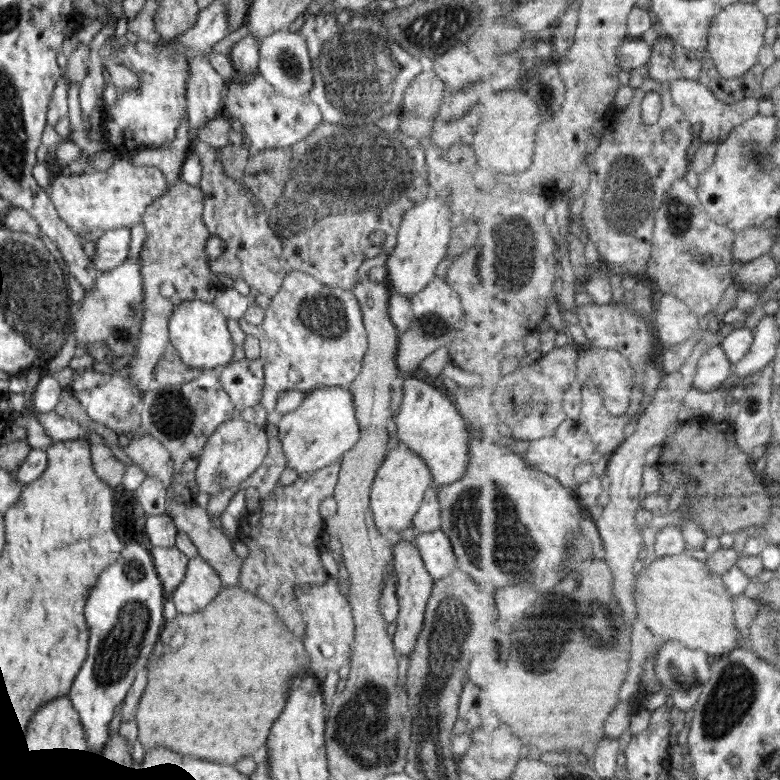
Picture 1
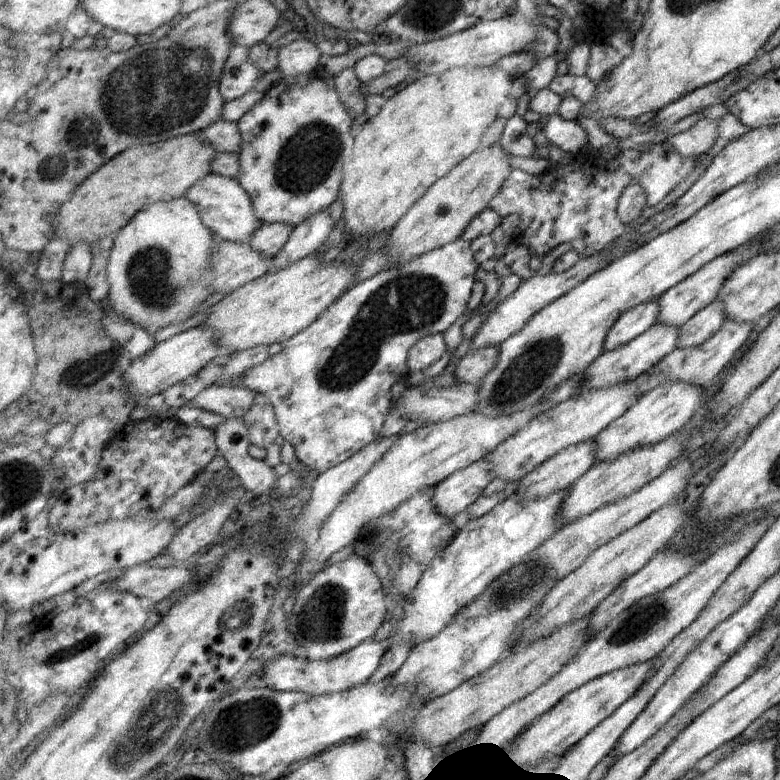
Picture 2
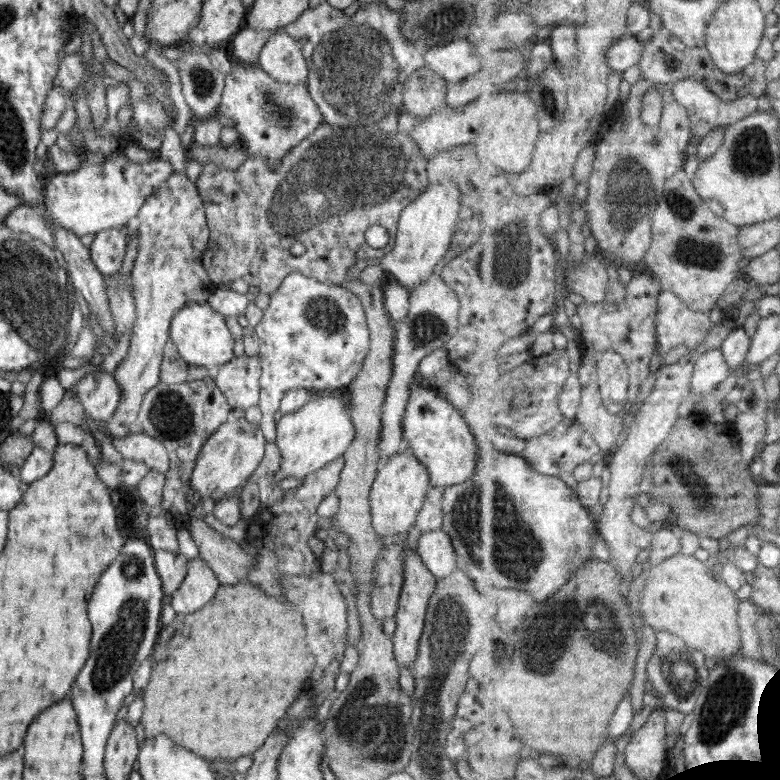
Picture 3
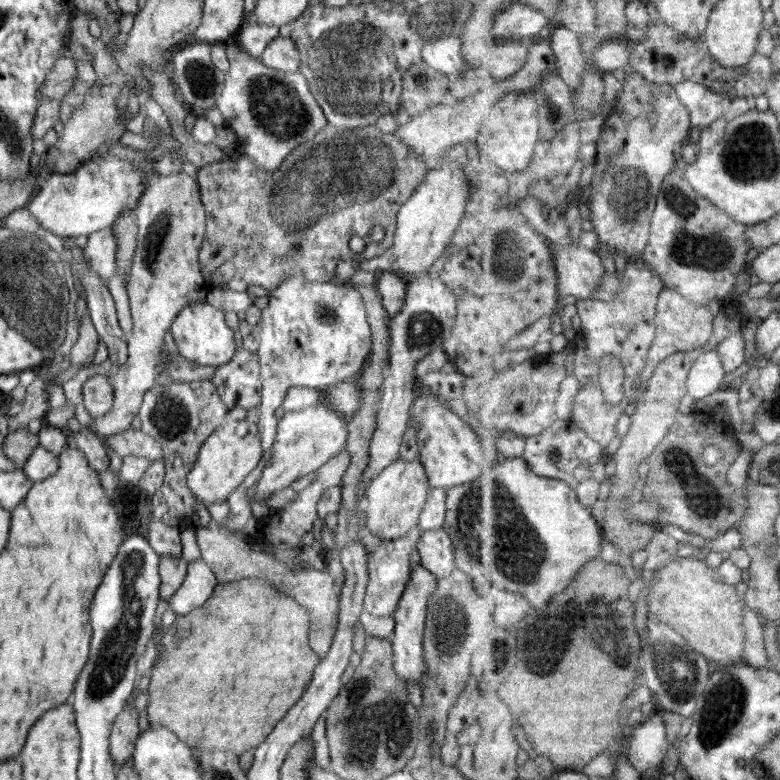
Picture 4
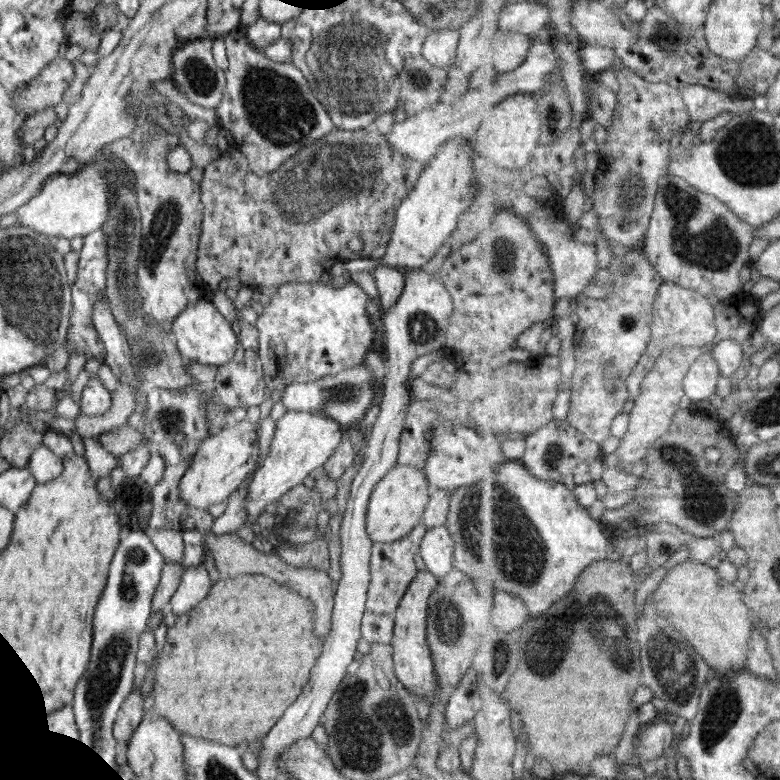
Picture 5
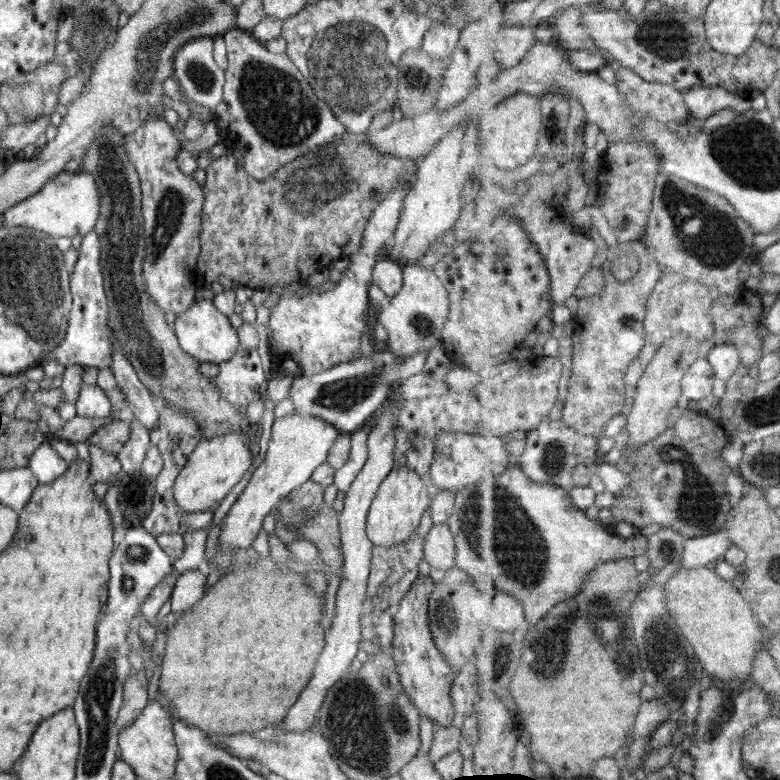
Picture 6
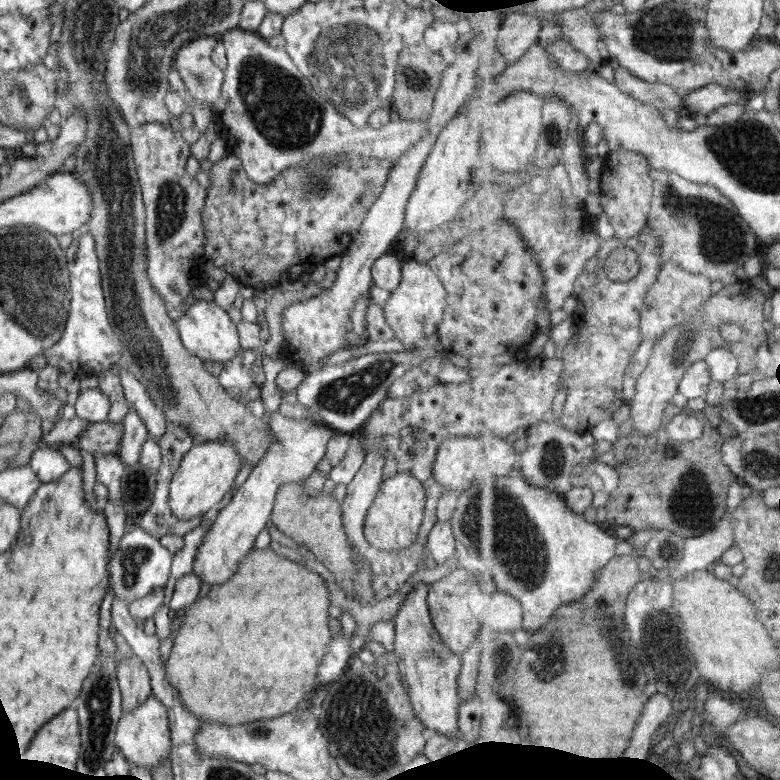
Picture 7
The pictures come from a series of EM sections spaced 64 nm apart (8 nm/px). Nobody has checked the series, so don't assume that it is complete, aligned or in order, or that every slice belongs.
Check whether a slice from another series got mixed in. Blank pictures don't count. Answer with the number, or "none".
2

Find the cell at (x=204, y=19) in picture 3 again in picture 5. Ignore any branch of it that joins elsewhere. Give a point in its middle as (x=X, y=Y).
(x=224, y=10)

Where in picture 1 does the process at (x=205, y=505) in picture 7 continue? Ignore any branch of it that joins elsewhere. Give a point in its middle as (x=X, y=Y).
(x=236, y=450)

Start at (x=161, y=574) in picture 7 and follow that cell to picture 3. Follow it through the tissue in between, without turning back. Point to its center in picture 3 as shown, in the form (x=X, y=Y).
(x=126, y=612)

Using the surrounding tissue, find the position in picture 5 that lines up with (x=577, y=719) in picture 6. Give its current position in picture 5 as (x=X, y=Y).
(x=577, y=719)

